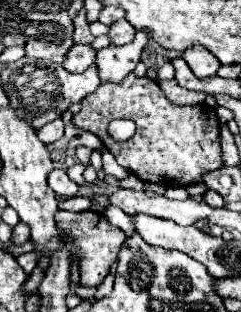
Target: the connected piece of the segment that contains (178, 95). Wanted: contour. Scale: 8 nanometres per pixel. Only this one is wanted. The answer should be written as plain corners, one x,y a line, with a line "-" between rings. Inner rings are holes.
174,79
162,81
162,83
160,83
160,89
162,89
164,95
168,97
168,101
172,101
172,103
176,103
176,105
200,105
200,103
204,103
204,99
206,99
206,95
202,95
202,93
194,93
194,91
186,91
186,89
178,87
178,85
174,83

